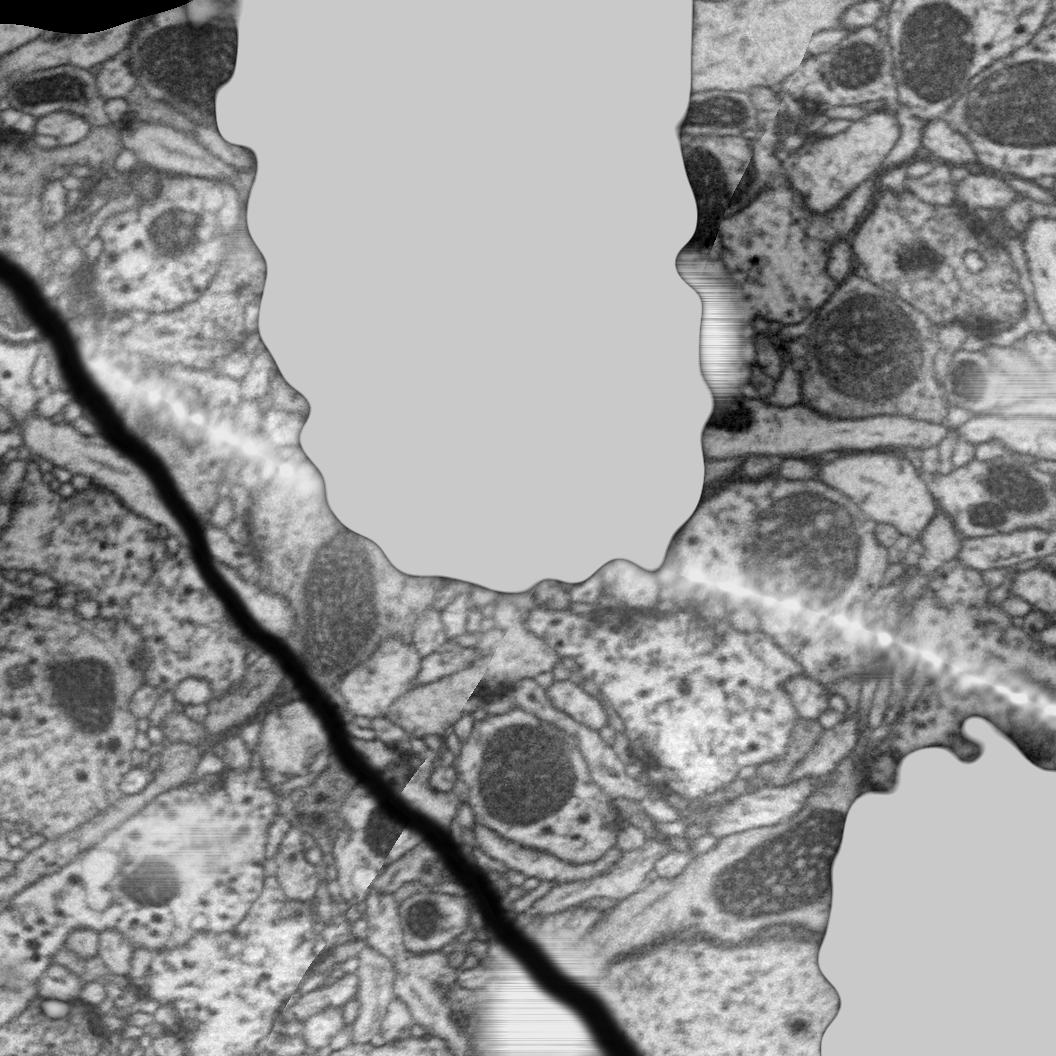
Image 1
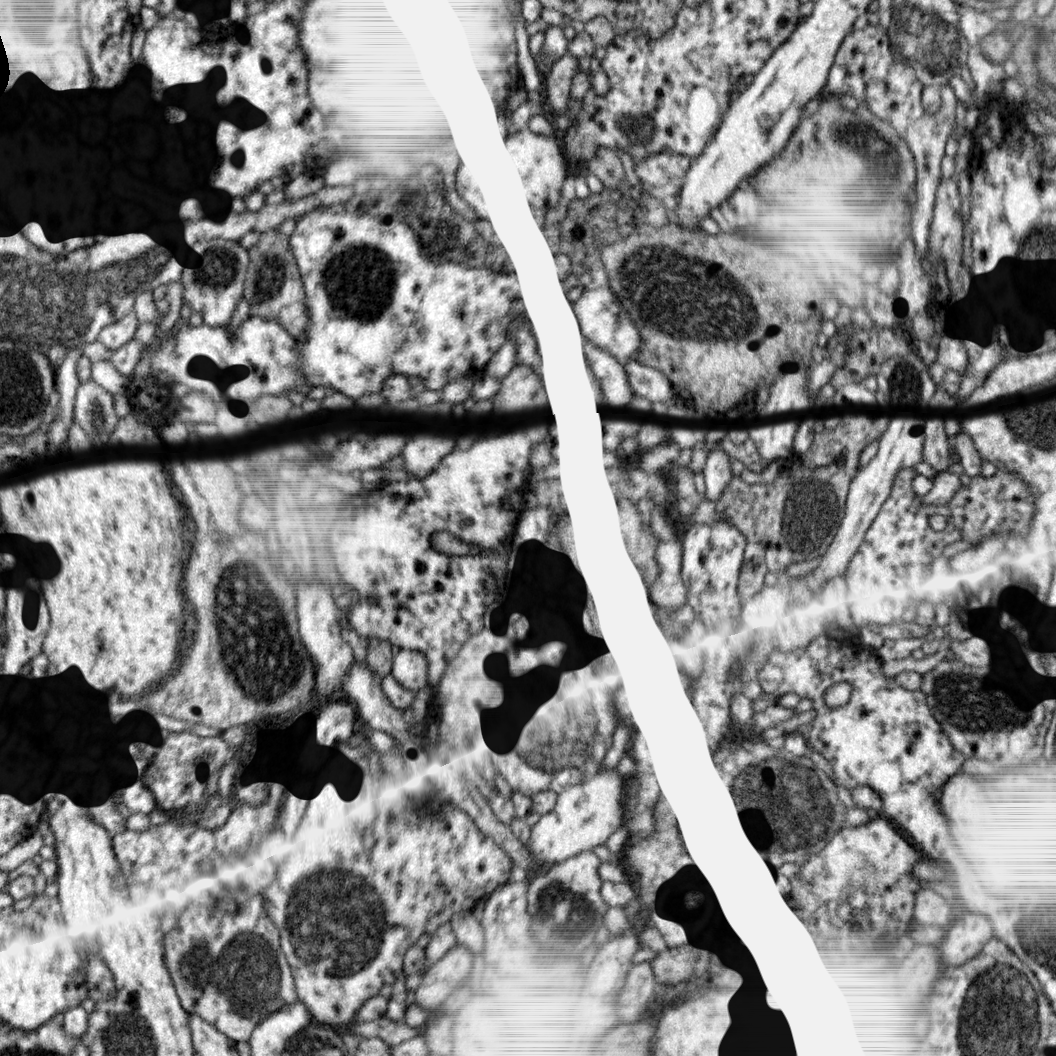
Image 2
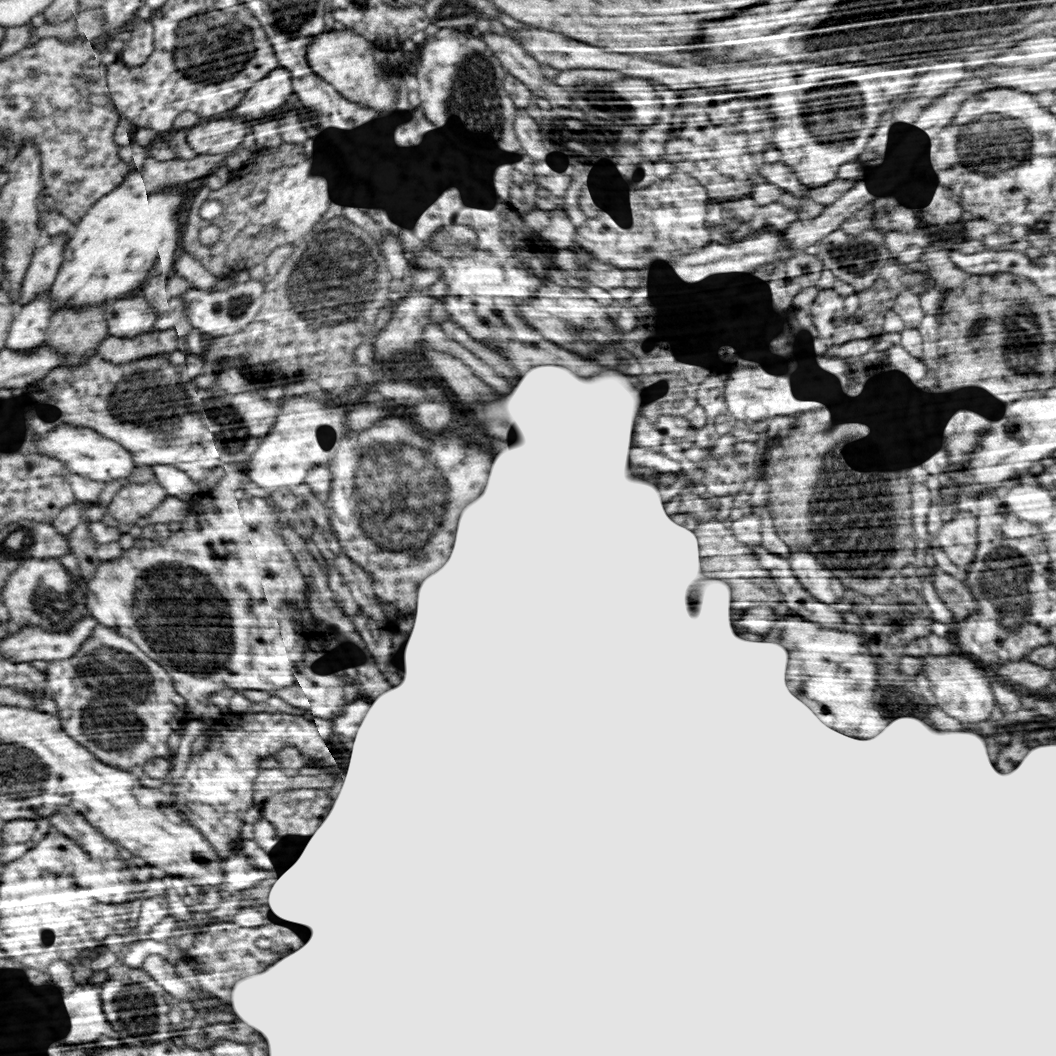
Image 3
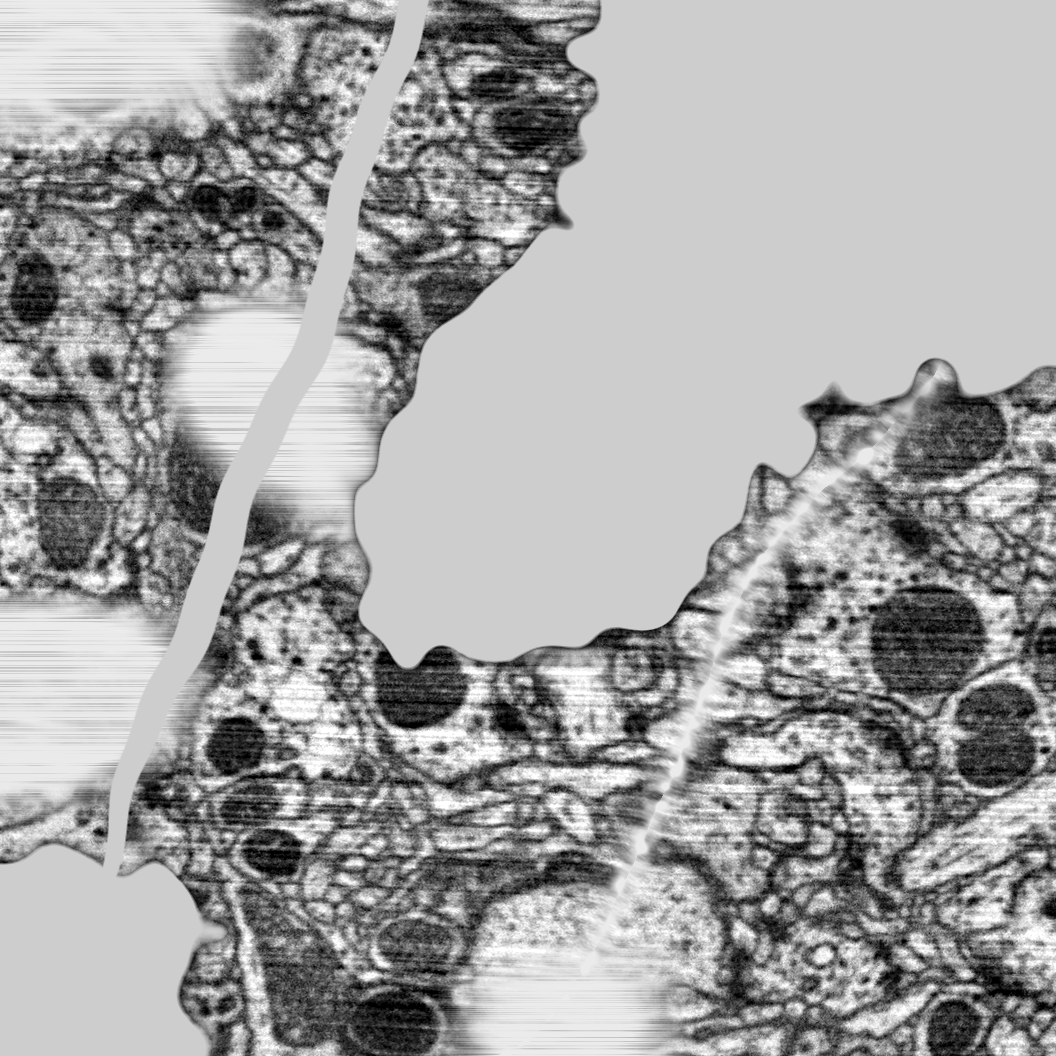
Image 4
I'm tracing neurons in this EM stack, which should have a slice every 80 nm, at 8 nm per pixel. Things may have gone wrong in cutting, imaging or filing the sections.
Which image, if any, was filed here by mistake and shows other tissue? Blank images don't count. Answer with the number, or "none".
none

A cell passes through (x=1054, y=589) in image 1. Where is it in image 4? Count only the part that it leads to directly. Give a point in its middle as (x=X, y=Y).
(x=981, y=540)

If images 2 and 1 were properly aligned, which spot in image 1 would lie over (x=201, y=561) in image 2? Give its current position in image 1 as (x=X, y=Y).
(x=714, y=933)

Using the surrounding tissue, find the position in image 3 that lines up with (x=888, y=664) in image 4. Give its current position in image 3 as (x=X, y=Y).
(x=221, y=654)

